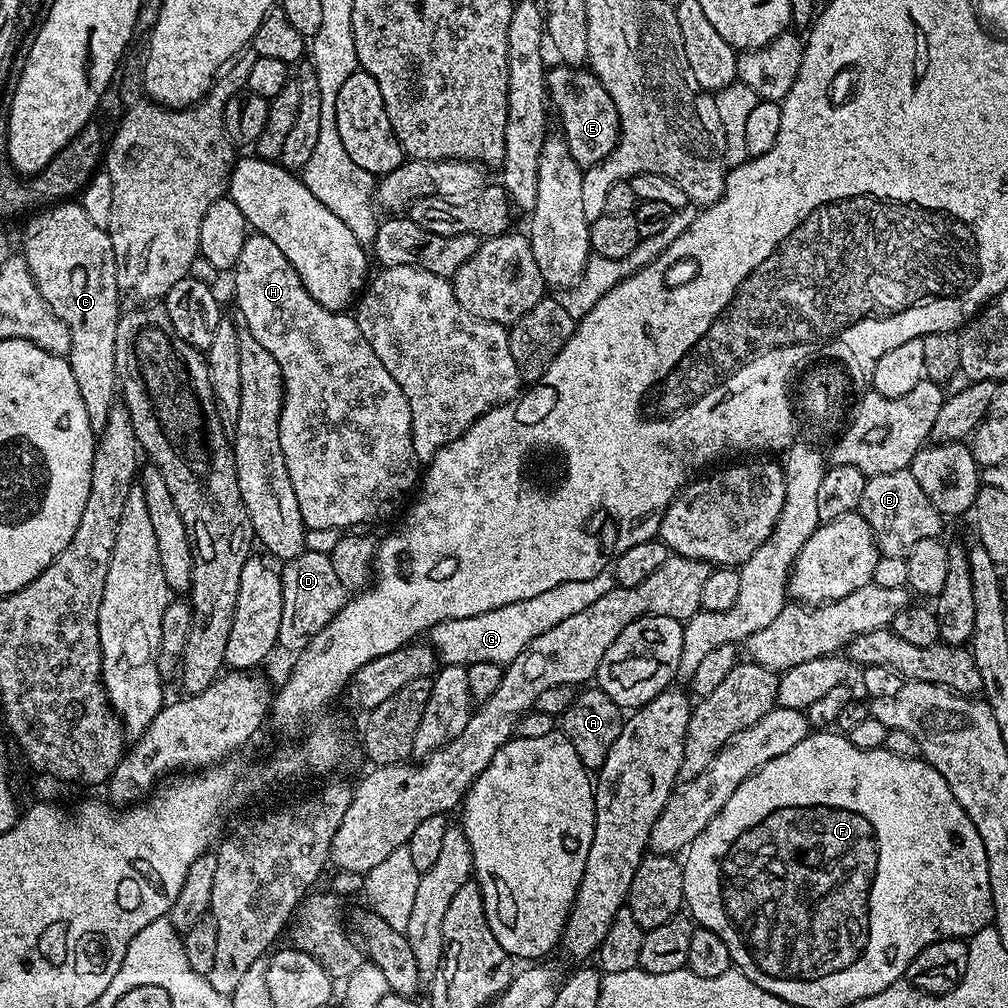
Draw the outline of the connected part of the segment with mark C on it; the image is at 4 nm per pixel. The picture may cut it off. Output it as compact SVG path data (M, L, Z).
M56 202L29 216L32 217L24 228L22 255L38 286L38 294L42 294L50 310L70 330L72 348L66 359L70 370L74 370L74 382L78 382L78 394L82 394L82 403L86 405L92 431L98 434L106 426L106 418L118 396L114 346L118 322L122 315L122 293L116 277L114 246L107 231L94 226L94 222L90 222L86 210L82 210L78 202Z

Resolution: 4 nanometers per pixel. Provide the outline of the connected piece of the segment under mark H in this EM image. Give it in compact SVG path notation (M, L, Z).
M259 234L249 235L248 240L242 246L242 254L238 254L238 262L234 269L236 275L236 304L240 307L240 316L244 319L243 327L270 354L274 354L274 362L282 372L284 379L284 401L280 411L280 441L282 442L282 454L286 458L286 470L290 474L290 486L294 486L294 498L298 498L298 510L302 510L305 529L330 530L339 528L341 530L352 530L355 524L368 524L371 520L384 520L387 516L395 517L401 511L400 503L408 491L411 493L418 484L418 461L414 454L414 442L412 441L412 419L410 418L410 406L406 402L406 394L390 378L390 370L378 362L378 354L366 342L362 330L357 326L355 319L347 311L332 312L326 306L314 302L310 294L302 286L294 266L286 262L286 254L270 242L270 238Z

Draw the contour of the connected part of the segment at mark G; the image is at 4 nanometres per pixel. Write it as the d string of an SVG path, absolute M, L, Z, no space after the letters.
M608 570L599 572L594 578L562 582L562 586L554 586L554 590L545 590L543 594L534 594L534 598L519 600L486 614L474 614L470 618L433 624L430 629L430 643L445 665L467 666L476 662L490 662L507 666L514 658L518 658L518 654L522 654L530 641L538 638L538 634L546 634L550 626L558 626L558 622L586 610L590 602L598 602L598 598L602 598L602 594L606 594L613 586L614 576Z

